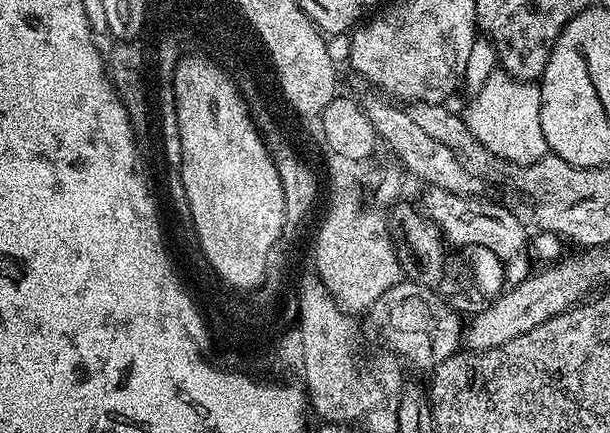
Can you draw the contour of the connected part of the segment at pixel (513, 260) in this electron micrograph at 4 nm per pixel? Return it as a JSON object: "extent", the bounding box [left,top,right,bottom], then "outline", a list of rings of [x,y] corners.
{"extent":[419,186,531,287],"outline":[[[430,186],[423,189],[419,209],[429,221],[433,222],[446,243],[454,242],[454,247],[483,245],[495,252],[505,267],[505,281],[510,287],[517,286],[529,277],[531,267],[531,234],[525,231],[526,223],[516,218],[505,206],[488,202],[482,196],[456,194],[443,188]]]}

